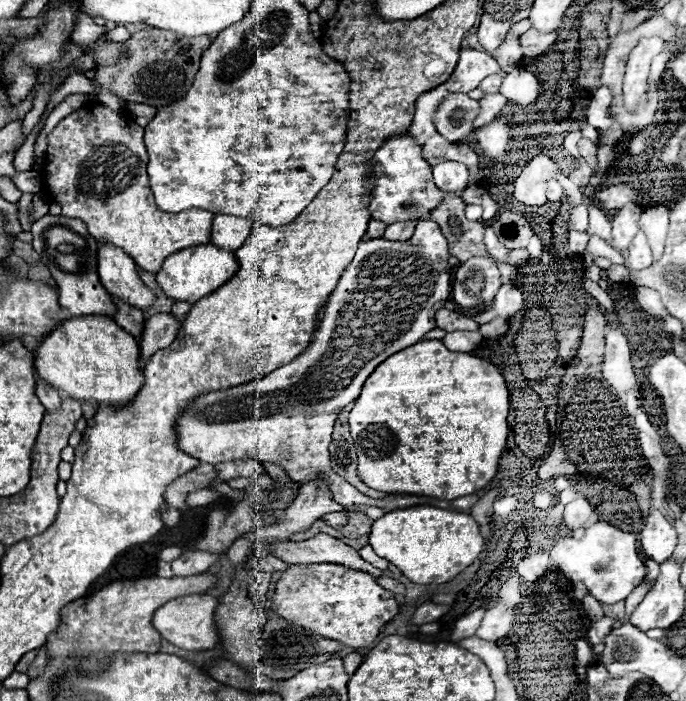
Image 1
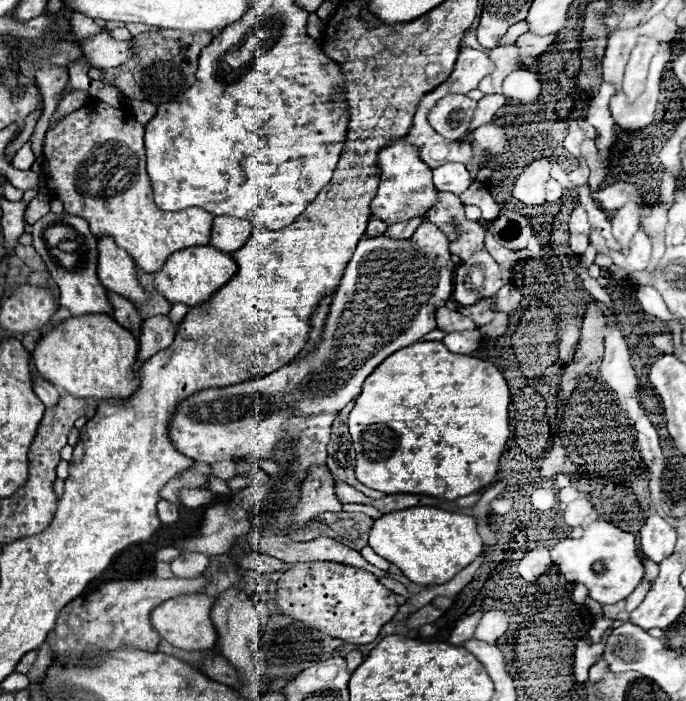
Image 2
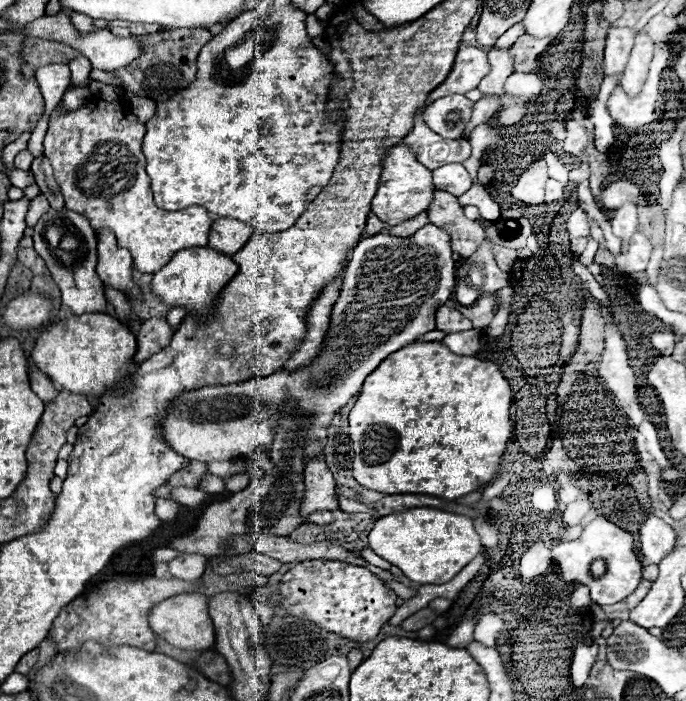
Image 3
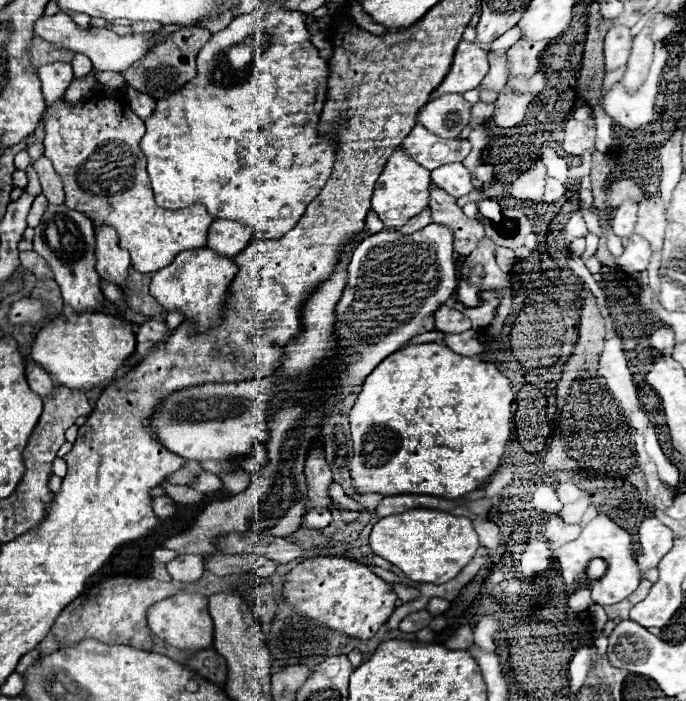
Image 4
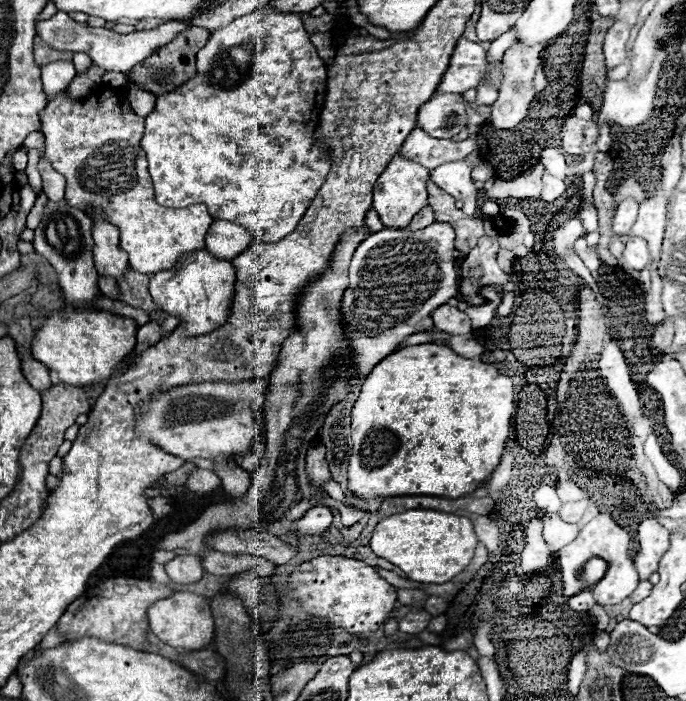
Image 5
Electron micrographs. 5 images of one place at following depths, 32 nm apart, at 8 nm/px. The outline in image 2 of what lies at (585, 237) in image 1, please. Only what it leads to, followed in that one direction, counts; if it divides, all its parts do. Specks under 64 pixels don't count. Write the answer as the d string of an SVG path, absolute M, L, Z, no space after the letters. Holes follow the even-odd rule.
M571 234L569 247L575 254L584 253L589 243L589 236Z

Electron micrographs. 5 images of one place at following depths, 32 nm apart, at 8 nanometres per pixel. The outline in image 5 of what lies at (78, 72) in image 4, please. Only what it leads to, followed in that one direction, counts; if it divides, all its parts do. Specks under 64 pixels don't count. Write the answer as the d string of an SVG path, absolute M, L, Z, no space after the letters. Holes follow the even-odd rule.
M83 52L74 53L73 63L77 70L76 71L77 74L86 72L86 70L88 70L88 68L90 67L90 64L92 64L91 62L92 62L91 58L86 53Z

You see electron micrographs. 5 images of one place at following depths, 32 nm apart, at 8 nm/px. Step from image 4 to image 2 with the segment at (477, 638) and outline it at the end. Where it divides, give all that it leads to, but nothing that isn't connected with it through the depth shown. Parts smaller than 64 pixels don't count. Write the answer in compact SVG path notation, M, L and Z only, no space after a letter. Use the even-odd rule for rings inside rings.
M490 610L480 618L474 638L482 638L482 642L496 642L508 630L508 616L504 610Z

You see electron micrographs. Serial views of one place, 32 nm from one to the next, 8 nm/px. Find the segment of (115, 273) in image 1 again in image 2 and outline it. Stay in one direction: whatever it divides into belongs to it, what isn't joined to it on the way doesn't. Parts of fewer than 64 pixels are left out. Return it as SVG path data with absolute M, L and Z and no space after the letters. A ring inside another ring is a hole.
M102 236L98 240L98 278L100 282L130 302L144 304L148 294L136 280L136 268L130 254L114 244L112 236Z

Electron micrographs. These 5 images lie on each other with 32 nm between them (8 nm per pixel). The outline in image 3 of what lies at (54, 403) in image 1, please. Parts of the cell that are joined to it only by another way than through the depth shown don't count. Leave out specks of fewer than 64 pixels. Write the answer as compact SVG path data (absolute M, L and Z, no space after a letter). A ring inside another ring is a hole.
M30 362L30 368L28 368L28 376L30 376L30 386L32 390L44 400L44 402L52 402L58 394L56 386L50 382L50 378L46 378L46 374L40 374L40 370Z

